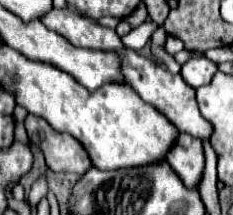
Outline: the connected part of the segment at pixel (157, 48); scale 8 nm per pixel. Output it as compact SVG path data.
M158 26L151 37L151 53L154 55L156 60L160 60L162 64L166 64L166 68L168 68L170 72L178 74L178 72L180 72L180 64L174 60L174 56L172 56L172 54L168 54L168 52L164 50L164 43L167 36L168 34L166 33L164 27Z

